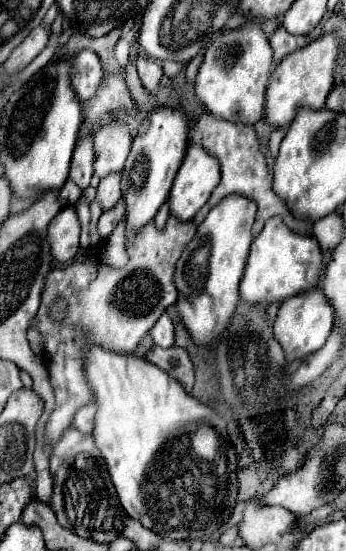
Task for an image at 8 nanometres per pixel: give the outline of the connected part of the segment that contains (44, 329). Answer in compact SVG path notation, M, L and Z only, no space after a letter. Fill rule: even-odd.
M169 216L163 230L157 230L155 224L149 222L139 230L127 232L125 248L127 254L131 254L131 260L123 268L113 268L103 260L89 258L87 262L75 262L67 268L49 272L39 308L39 332L45 338L51 386L57 390L57 398L67 394L67 400L59 400L47 420L45 436L49 444L59 440L63 428L71 424L71 416L91 402L91 392L87 392L87 382L83 382L83 344L99 344L115 352L135 352L137 344L153 328L157 318L177 302L177 288L173 282L175 262L187 242L195 236L195 230L195 222L181 222L175 216ZM59 300L63 300L67 308L65 318L55 322L49 312Z

